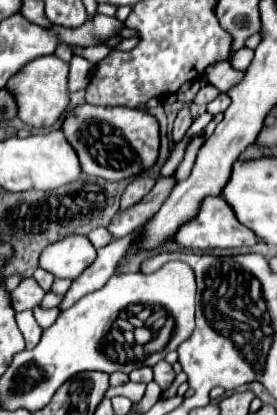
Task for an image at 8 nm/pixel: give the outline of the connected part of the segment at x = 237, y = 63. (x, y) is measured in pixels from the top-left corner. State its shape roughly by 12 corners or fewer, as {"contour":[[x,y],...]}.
{"contour":[[239,49],[231,65],[235,69],[247,69],[253,61],[253,49]]}

